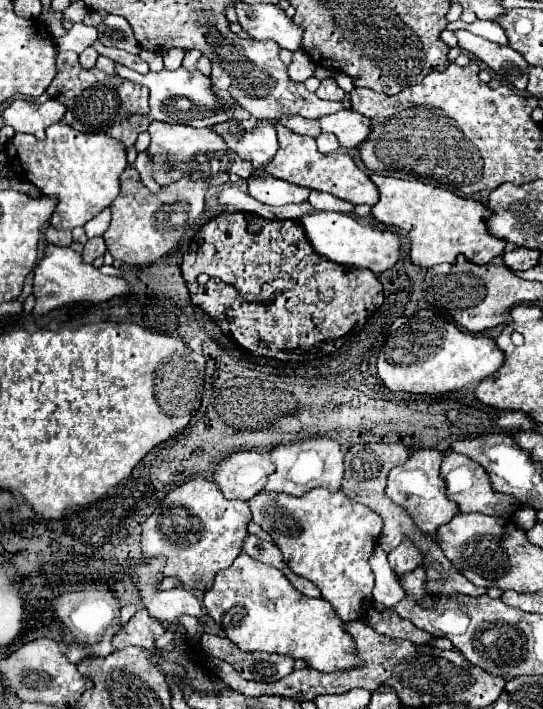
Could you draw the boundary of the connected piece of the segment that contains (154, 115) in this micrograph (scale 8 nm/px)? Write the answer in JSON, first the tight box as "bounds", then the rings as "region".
{"bounds":[115,63,239,127],"region":[[[115,63],[115,73],[123,79],[129,79],[133,83],[149,87],[149,117],[153,121],[165,121],[165,123],[179,123],[179,125],[191,125],[191,127],[213,127],[217,123],[225,123],[235,119],[235,111],[239,105],[233,101],[233,97],[219,99],[211,79],[203,75],[201,71],[187,71],[185,67],[179,67],[177,71],[159,71],[159,73],[147,73],[141,75],[121,63]]]}

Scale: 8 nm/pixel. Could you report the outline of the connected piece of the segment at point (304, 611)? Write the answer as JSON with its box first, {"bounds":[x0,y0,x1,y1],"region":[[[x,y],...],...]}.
{"bounds":[203,553,361,673],"region":[[[245,553],[231,567],[217,573],[203,603],[213,621],[241,651],[267,651],[307,659],[309,667],[323,673],[361,667],[353,637],[345,633],[343,621],[327,601],[301,595],[283,573],[253,561]]]}

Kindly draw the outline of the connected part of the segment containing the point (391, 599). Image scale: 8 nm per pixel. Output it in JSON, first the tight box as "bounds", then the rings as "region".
{"bounds":[371,545,405,607],"region":[[[379,545],[371,557],[371,571],[375,575],[375,587],[373,587],[373,601],[375,603],[393,607],[401,599],[405,599],[405,591],[399,585],[399,581],[395,579],[395,573],[389,567],[387,555],[383,553],[383,549]]]}

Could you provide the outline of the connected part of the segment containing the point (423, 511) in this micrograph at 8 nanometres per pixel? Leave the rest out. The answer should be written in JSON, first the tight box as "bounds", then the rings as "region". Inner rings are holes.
{"bounds":[387,449,457,539],"region":[[[417,449],[413,451],[413,455],[399,467],[395,467],[389,477],[387,477],[387,497],[393,499],[395,503],[399,503],[401,507],[407,509],[407,513],[413,517],[413,521],[417,523],[417,527],[429,535],[431,539],[435,537],[435,531],[449,523],[457,513],[457,505],[445,497],[445,483],[439,475],[441,463],[443,463],[445,455],[437,449]]]}

